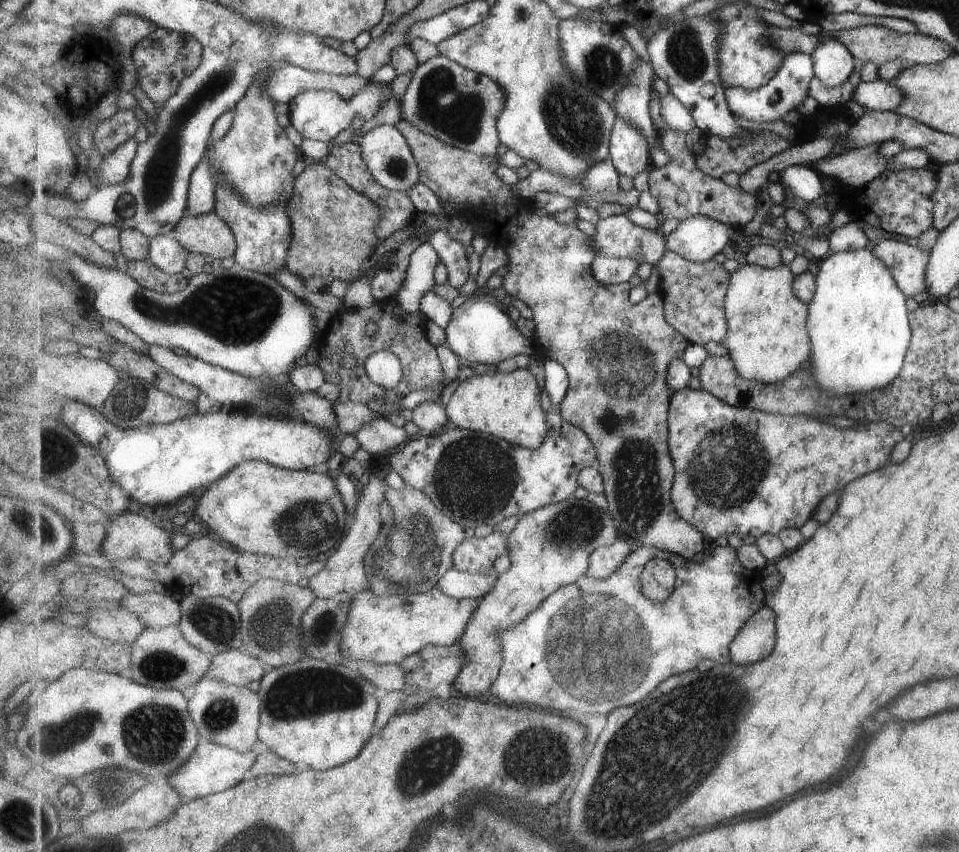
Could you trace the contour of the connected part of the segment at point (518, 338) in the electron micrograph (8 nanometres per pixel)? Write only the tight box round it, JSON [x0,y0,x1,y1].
[446,294,538,369]

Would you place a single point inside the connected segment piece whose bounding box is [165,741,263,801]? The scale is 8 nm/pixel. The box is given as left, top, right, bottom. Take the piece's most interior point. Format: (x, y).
(212, 768)

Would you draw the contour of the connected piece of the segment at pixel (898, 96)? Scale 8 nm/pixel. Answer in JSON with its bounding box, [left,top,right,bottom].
[852,80,903,111]

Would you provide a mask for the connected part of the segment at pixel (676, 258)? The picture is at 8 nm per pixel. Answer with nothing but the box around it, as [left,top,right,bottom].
[658,250,732,346]

